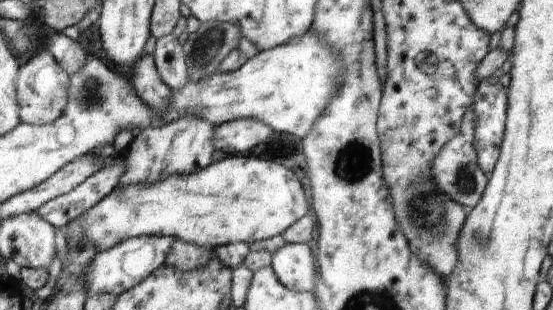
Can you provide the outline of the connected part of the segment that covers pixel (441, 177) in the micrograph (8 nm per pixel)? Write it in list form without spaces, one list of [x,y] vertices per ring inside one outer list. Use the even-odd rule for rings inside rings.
[[[469,109],[466,117],[463,118],[459,134],[443,147],[439,157],[432,162],[433,171],[430,172],[430,175],[439,184],[438,188],[467,210],[472,210],[479,205],[479,202],[482,201],[483,191],[490,183],[486,177],[487,173],[478,167],[478,149],[475,147],[476,121],[478,120],[475,118],[475,111]]]

